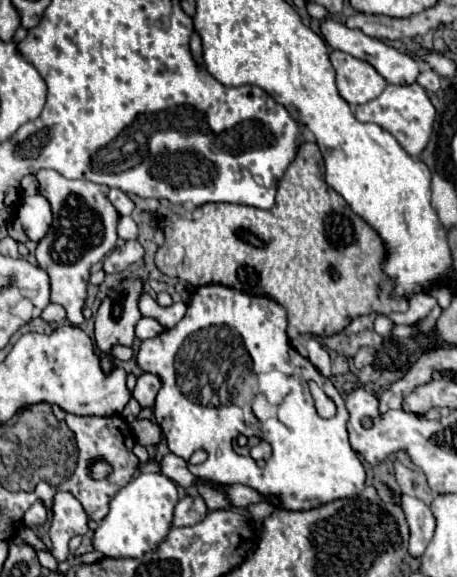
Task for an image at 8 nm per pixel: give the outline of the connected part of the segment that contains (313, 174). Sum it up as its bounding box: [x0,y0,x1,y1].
[165,142,407,338]

